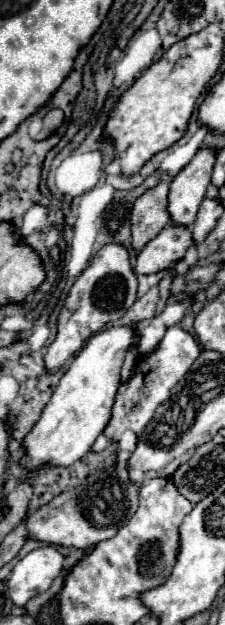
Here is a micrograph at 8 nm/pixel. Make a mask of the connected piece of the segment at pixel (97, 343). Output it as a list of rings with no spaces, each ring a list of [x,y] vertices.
[[[134,325],[110,327],[90,337],[84,349],[70,363],[68,371],[62,375],[40,419],[22,439],[24,457],[20,459],[20,465],[26,471],[36,471],[42,465],[70,467],[90,451],[92,443],[108,423],[120,383],[120,369],[132,341],[138,341],[138,337],[134,337]]]

